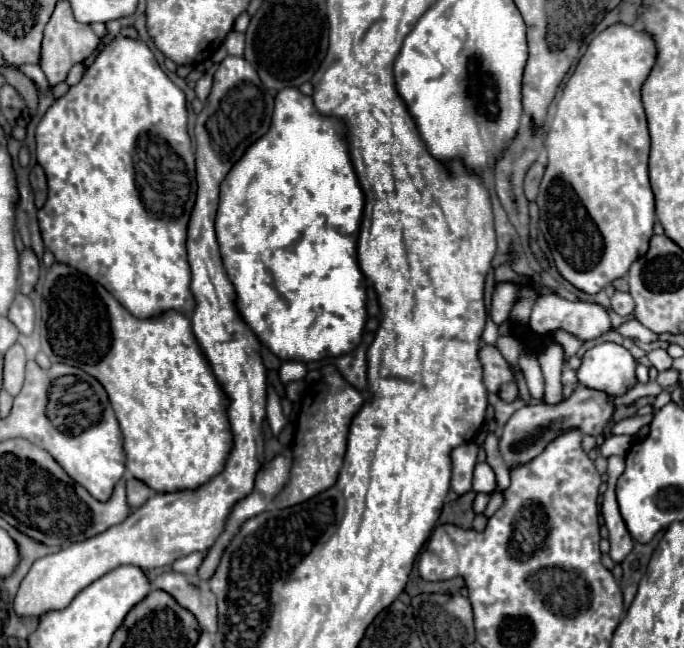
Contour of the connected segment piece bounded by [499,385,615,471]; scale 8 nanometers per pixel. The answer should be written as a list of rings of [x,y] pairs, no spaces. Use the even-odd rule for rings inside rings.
[[[579,385],[561,403],[549,405],[549,403],[541,401],[541,403],[523,405],[521,409],[517,409],[511,415],[511,419],[507,421],[507,425],[503,427],[503,435],[499,439],[499,453],[501,453],[507,469],[511,471],[511,467],[519,467],[519,465],[535,459],[535,455],[541,455],[545,451],[547,443],[555,441],[563,431],[579,429],[585,435],[593,435],[593,437],[603,435],[605,427],[613,421],[613,413],[615,413],[615,405],[609,401],[609,395],[605,391],[597,391],[597,389]]]

